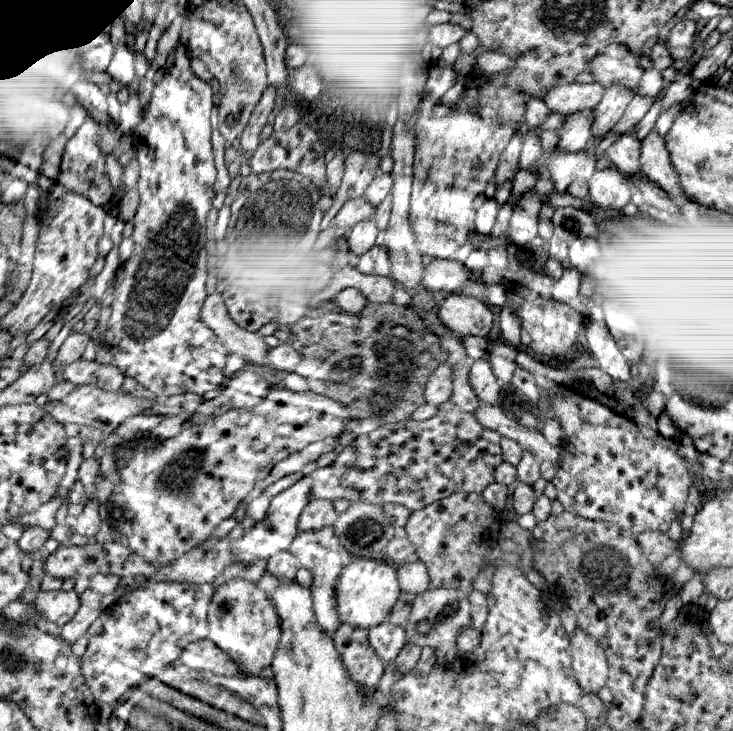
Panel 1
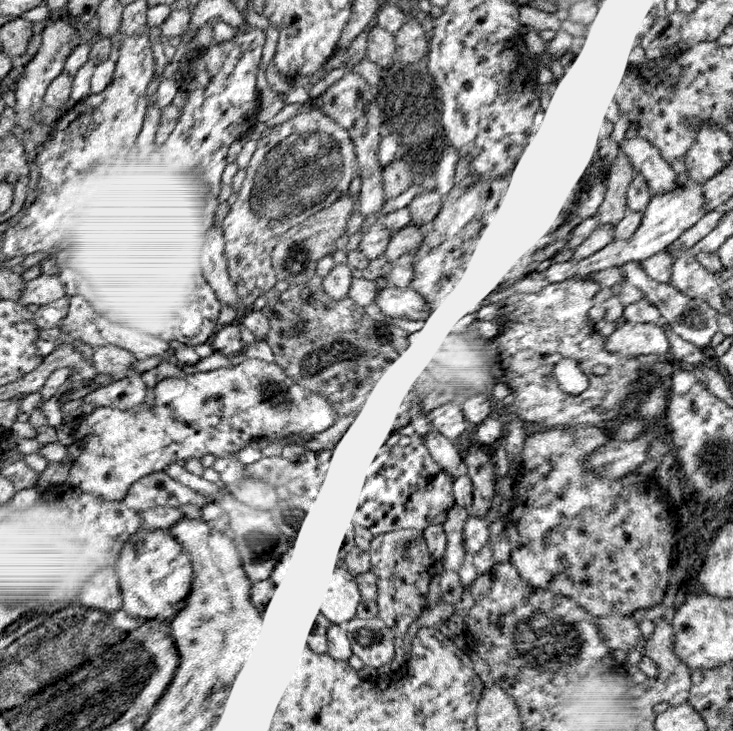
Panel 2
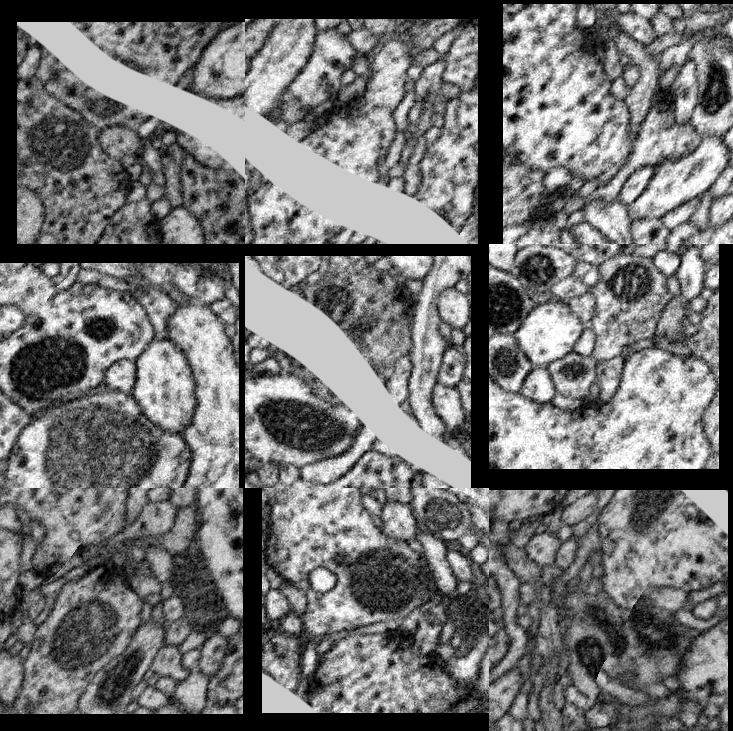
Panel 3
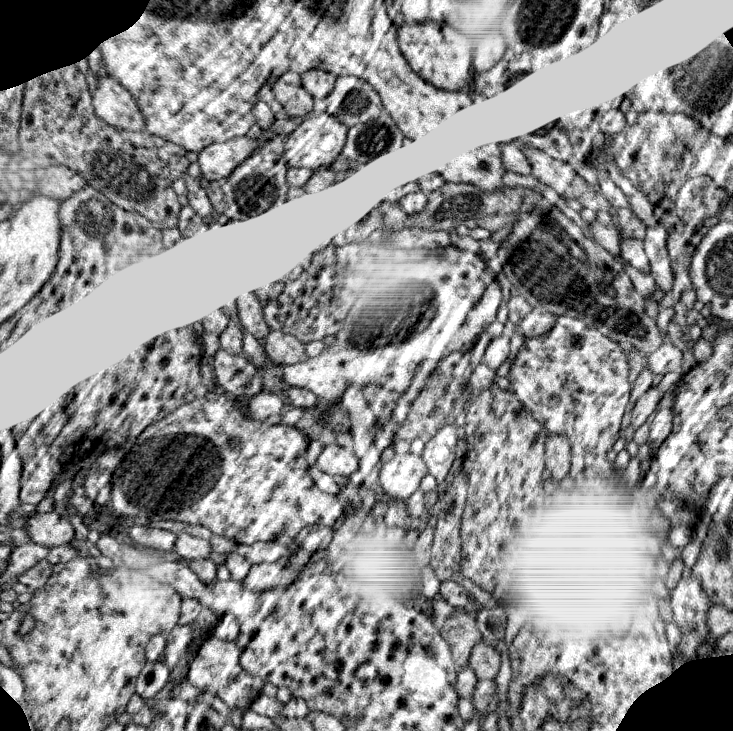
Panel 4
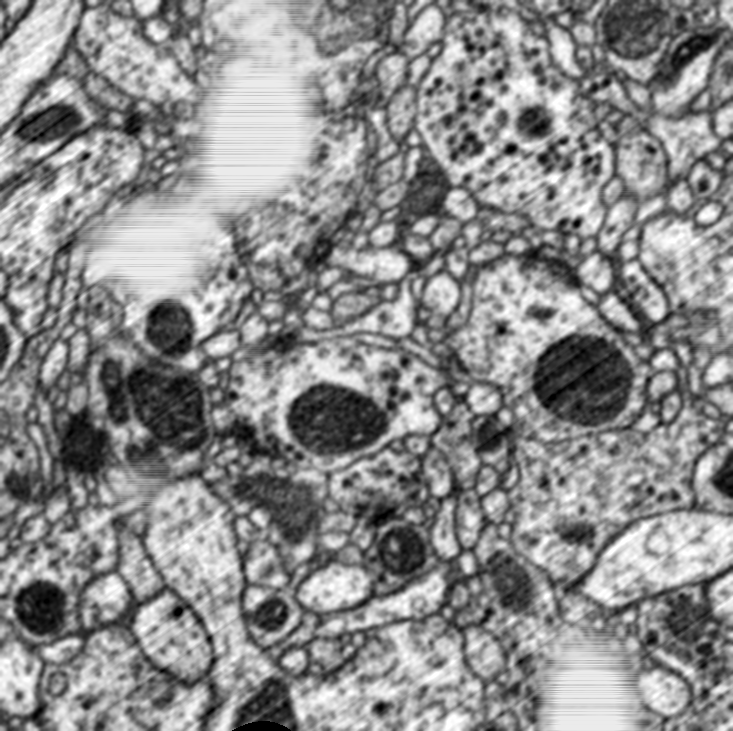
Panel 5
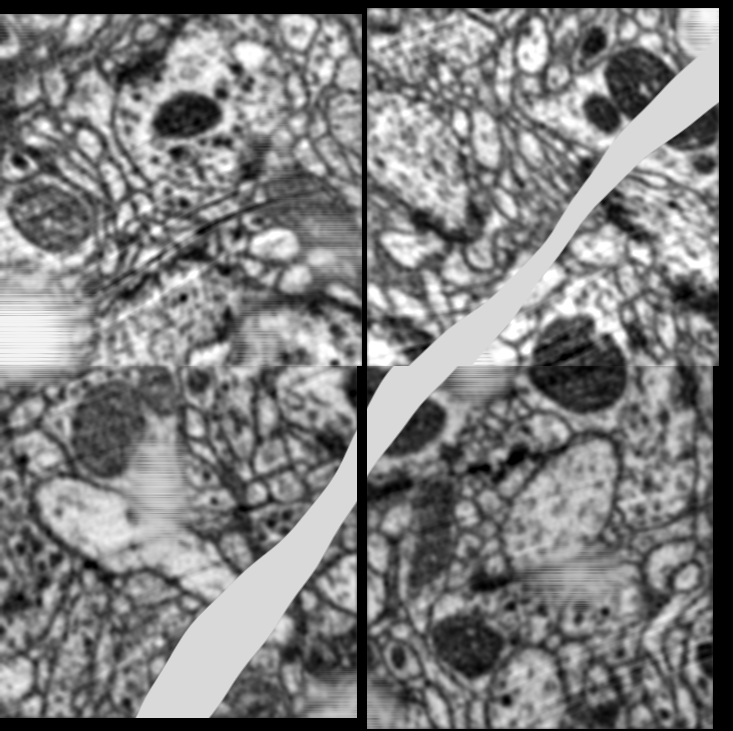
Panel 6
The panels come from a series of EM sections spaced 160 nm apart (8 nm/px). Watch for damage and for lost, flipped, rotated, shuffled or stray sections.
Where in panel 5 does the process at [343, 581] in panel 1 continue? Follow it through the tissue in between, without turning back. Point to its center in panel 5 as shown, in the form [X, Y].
[336, 587]

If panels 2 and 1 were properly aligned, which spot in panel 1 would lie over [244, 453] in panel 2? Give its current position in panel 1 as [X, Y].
[284, 475]

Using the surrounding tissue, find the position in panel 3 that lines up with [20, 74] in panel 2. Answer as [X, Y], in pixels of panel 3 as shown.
[260, 87]

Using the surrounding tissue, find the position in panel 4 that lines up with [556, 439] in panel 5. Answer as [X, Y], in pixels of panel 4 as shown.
[177, 410]

